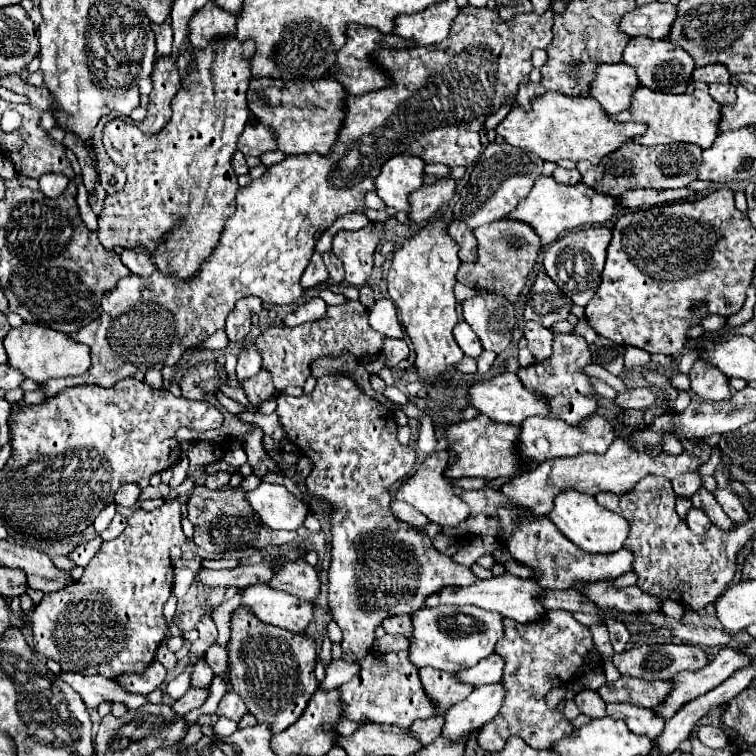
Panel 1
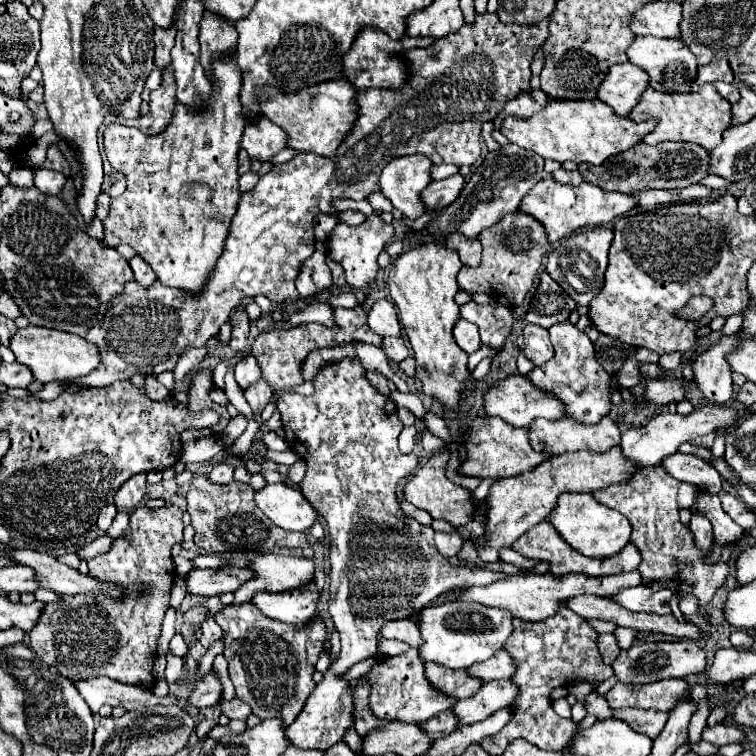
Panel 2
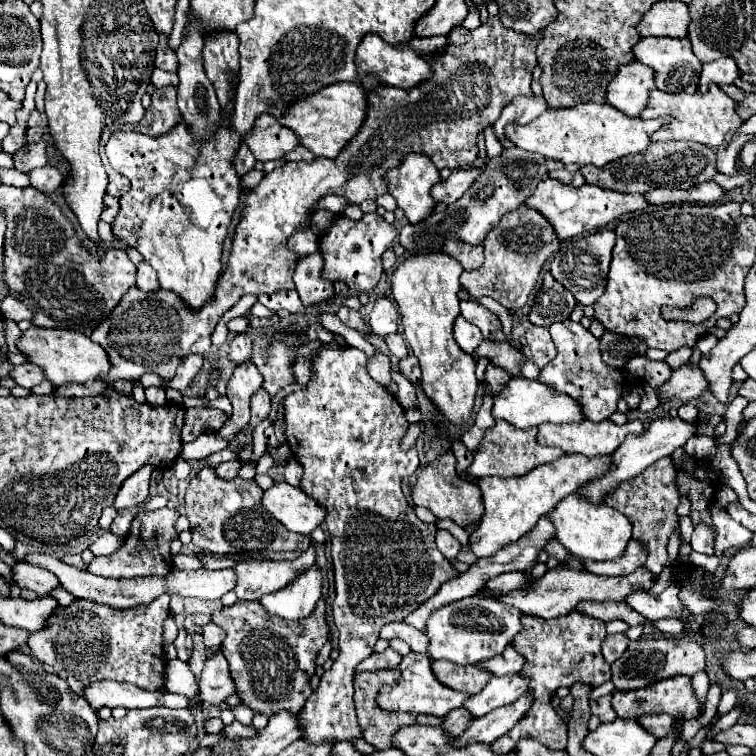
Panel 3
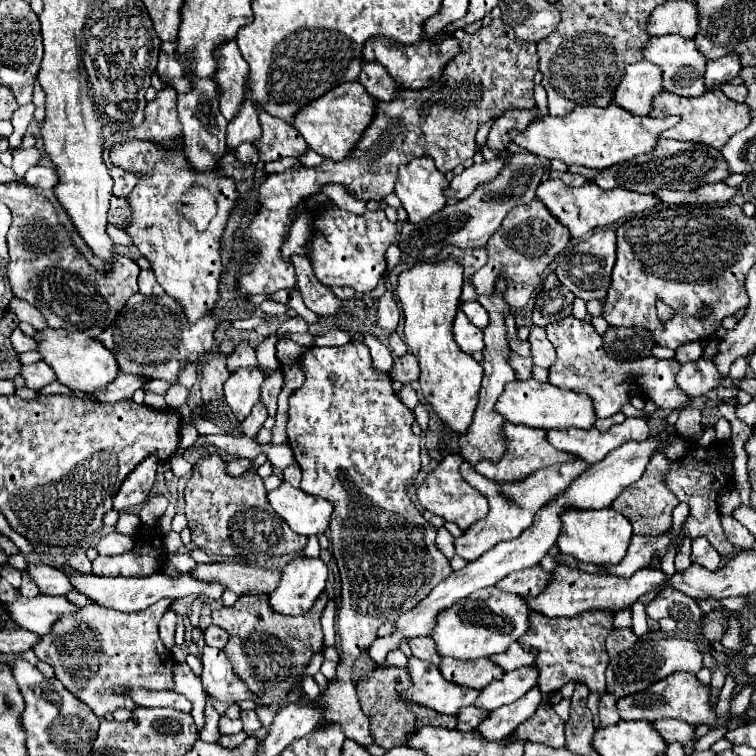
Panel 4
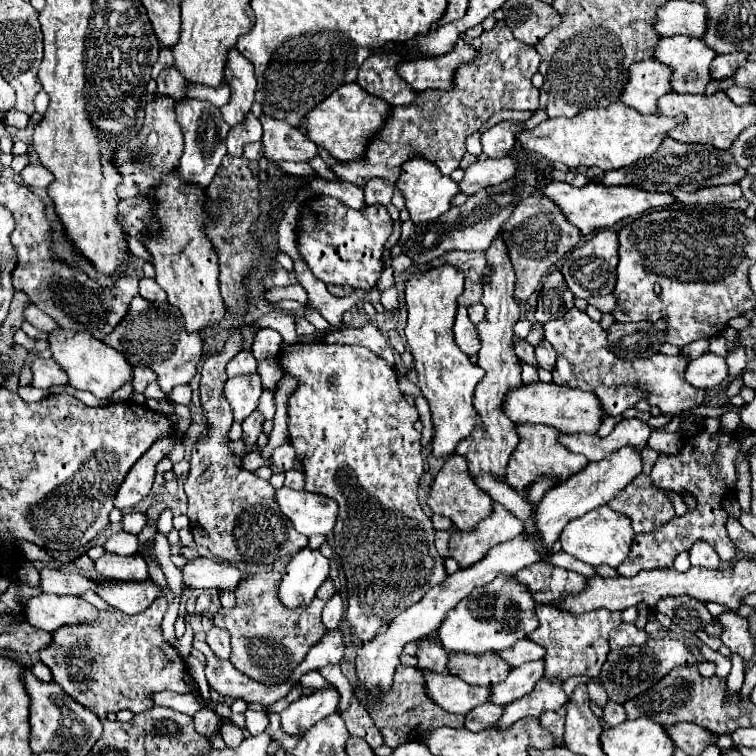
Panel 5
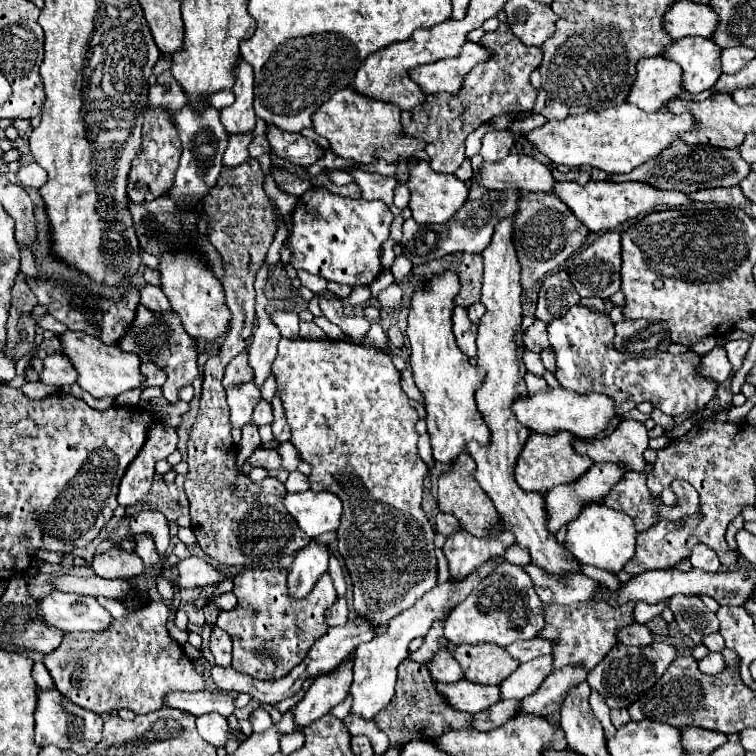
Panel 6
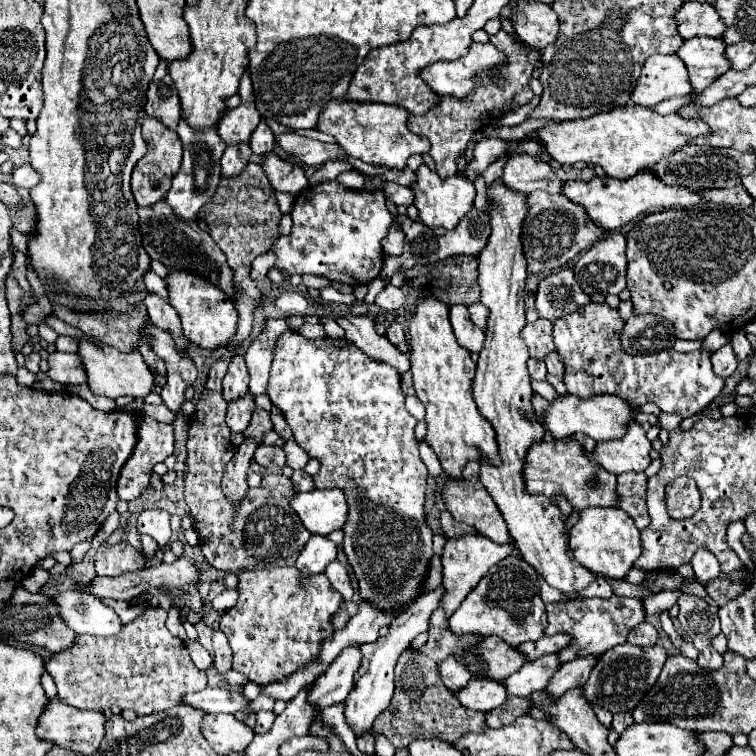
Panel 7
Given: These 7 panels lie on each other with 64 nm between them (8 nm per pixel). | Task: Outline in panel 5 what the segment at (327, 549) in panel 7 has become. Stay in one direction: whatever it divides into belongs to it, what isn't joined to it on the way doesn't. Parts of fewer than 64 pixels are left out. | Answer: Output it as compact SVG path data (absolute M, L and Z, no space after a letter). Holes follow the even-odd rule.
M306 546L296 552L282 574L280 602L290 608L308 606L320 584L328 578L328 566L330 562L320 550Z

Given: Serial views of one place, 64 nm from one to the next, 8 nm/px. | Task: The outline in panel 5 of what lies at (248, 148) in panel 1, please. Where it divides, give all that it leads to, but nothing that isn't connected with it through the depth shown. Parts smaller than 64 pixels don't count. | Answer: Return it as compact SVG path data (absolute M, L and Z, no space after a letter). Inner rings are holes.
M260 116L260 122L264 126L264 156L268 160L310 162L314 156L318 156L316 144L312 144L298 128L268 116Z

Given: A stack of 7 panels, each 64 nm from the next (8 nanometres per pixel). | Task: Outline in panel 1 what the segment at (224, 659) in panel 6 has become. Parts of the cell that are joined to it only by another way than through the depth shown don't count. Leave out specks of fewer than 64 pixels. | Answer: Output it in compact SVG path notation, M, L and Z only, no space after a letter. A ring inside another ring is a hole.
M202 618L198 622L198 632L200 632L200 638L192 644L192 648L190 648L192 654L206 652L216 642L216 636L218 636L218 628L216 628L212 618Z

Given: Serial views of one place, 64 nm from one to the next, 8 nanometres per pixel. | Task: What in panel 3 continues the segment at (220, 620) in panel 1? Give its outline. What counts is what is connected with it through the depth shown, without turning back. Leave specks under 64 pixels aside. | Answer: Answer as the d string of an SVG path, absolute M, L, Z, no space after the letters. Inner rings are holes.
M314 542L306 552L288 562L270 562L270 560L250 560L232 566L236 572L236 596L240 600L260 600L270 592L284 588L300 570L316 562Z

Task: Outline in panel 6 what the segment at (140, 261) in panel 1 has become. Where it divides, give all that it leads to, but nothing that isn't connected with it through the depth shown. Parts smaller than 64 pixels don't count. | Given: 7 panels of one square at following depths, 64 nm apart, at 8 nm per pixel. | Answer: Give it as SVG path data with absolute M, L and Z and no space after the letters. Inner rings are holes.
M144 286L142 290L140 290L140 302L148 308L148 310L152 310L154 314L158 314L158 316L162 316L162 314L166 314L166 312L172 312L172 308L170 308L170 304L168 304L168 298L164 296L164 292L160 290L160 288L156 288L156 286Z

